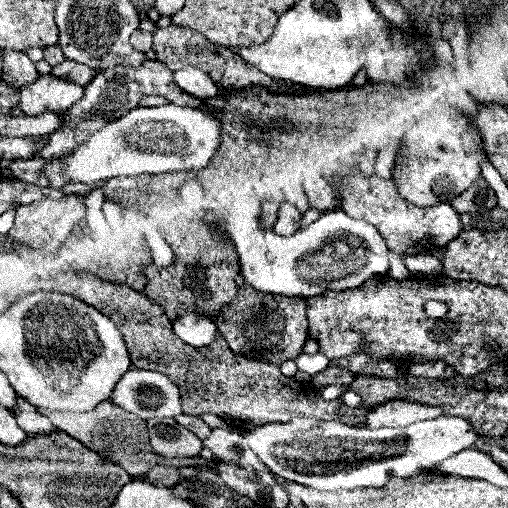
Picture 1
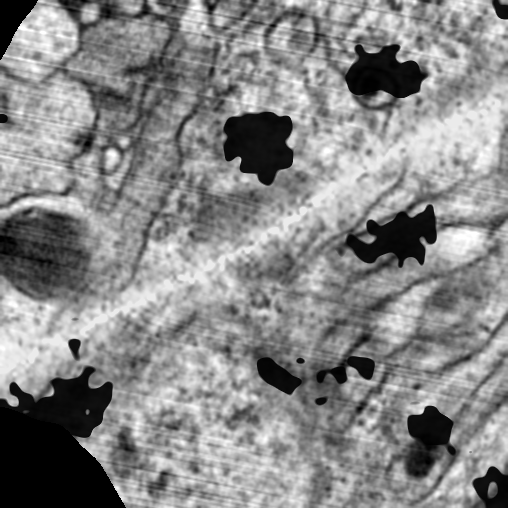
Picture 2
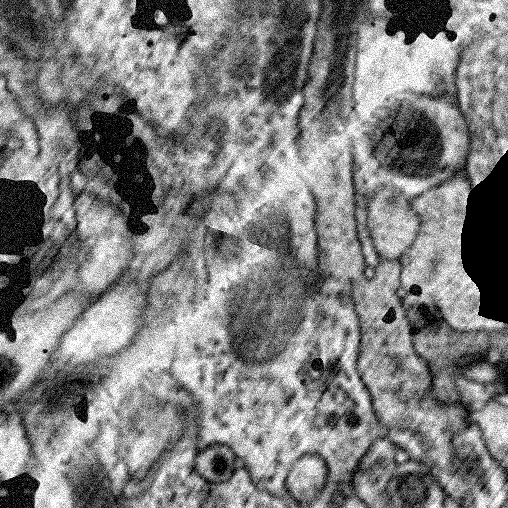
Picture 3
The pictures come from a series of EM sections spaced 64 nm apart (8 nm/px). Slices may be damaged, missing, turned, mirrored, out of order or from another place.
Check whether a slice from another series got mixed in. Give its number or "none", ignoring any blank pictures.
1

